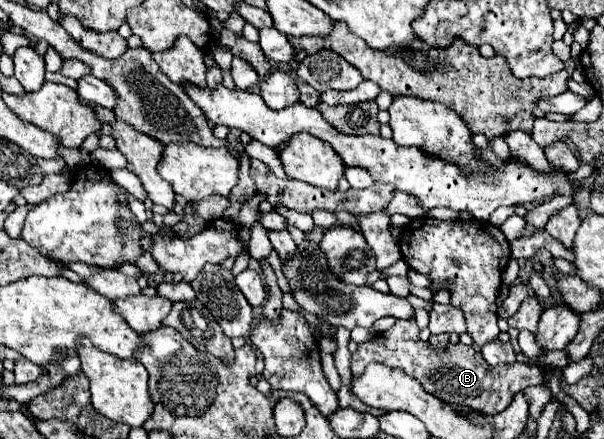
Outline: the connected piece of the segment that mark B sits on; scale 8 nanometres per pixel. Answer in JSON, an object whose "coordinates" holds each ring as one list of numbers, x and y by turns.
{"coordinates":[[397,319,389,331,375,335,367,343,361,343,351,359,351,373,361,373,371,361,389,365,391,369,403,369,405,373,415,377,425,387,425,391,433,393,445,403,465,405,489,415,505,411,513,397,523,389,543,383,543,371,537,365,513,363,491,367,485,363,481,353,463,343,449,345,445,353,433,353,433,349,429,349,429,343,419,339,419,327,415,319]]}

